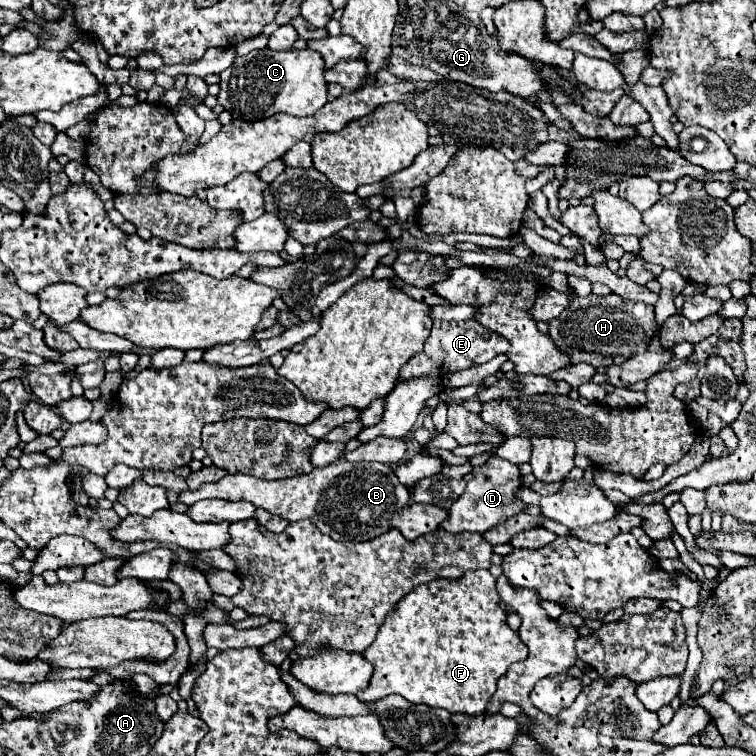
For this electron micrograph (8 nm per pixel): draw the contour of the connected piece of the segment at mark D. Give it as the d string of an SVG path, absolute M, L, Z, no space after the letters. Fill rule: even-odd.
M492 456L486 464L472 470L472 480L468 482L464 494L450 506L448 520L442 522L446 532L478 532L484 534L490 528L506 522L510 516L516 516L526 510L526 504L516 498L516 492L522 486L522 474L518 466L502 460L500 456Z

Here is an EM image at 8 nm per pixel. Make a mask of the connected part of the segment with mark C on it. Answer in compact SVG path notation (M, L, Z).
M270 48L252 50L246 56L238 56L230 68L220 72L220 94L218 104L224 106L234 118L242 120L260 120L278 112L286 112L292 116L314 116L328 102L328 84L324 80L324 60L318 52L312 50L288 50L276 52Z

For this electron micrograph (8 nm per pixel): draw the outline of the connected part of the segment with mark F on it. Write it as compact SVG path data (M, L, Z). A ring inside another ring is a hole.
M474 570L460 580L432 580L414 588L386 616L374 644L362 656L374 666L370 686L358 694L362 702L400 694L414 704L478 716L488 708L496 680L510 664L526 660L528 648L506 624L494 576Z

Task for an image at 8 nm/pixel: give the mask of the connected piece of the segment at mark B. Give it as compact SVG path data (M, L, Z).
M348 460L334 462L326 468L314 468L306 476L294 476L286 480L258 480L246 474L226 474L218 482L200 486L198 490L186 490L180 496L184 504L196 504L204 498L222 500L248 500L258 508L282 516L288 522L310 520L320 532L332 540L372 540L390 530L390 516L410 502L410 490L394 476L392 466L386 464L352 464Z

